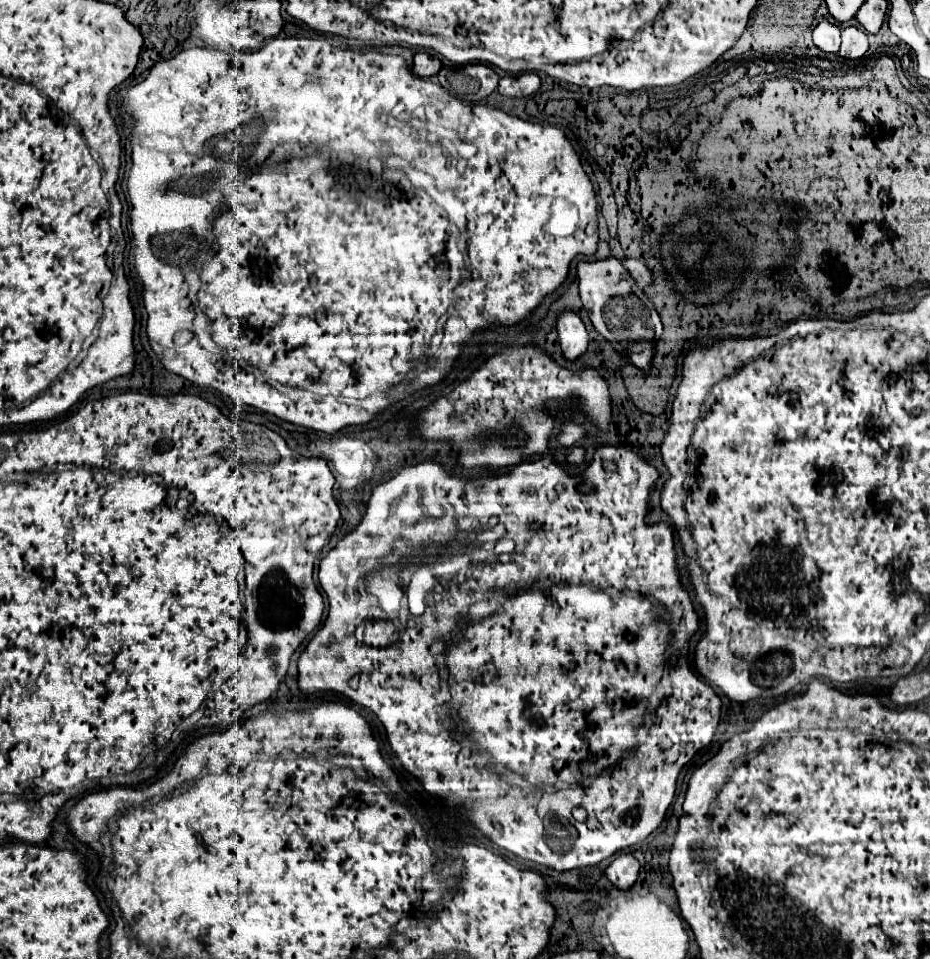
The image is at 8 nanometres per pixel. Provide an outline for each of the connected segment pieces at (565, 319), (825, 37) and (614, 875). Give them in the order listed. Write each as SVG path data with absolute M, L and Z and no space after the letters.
M565 311L557 321L557 331L559 331L559 345L563 357L567 361L577 361L587 351L589 345L589 337L583 321L573 311Z
M821 21L813 29L813 45L821 53L837 53L841 45L841 29L831 21Z
M619 855L605 871L607 879L621 891L625 889L631 889L637 881L637 875L639 875L639 863L633 855Z

